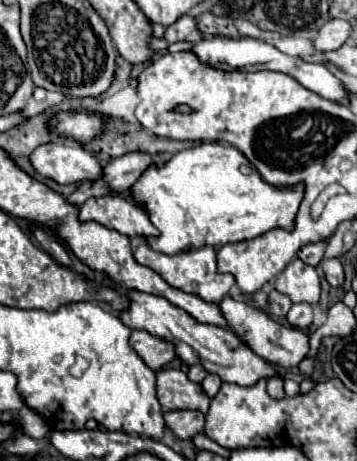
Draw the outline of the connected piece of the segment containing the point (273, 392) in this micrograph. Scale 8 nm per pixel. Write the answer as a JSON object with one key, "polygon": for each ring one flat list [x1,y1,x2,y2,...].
{"polygon":[[277,375,277,377,271,377,267,381,267,393,273,397,273,399,281,399,285,397,285,391,283,391,283,379]]}

